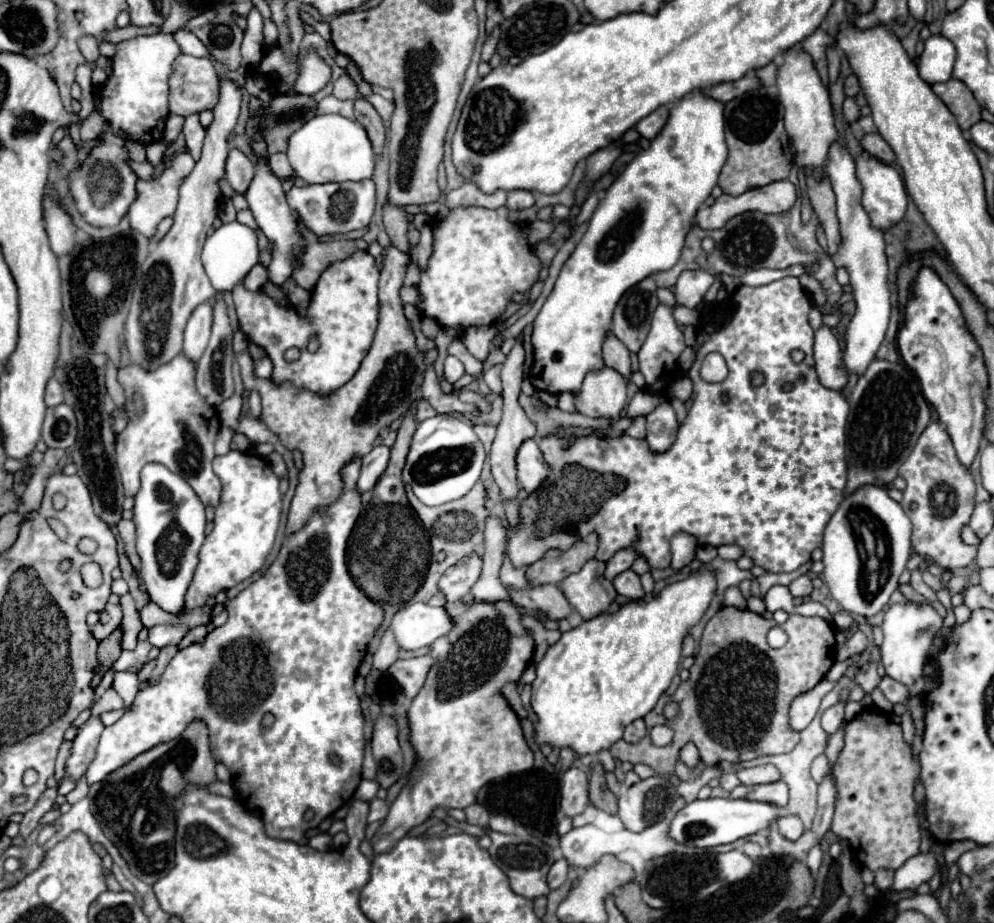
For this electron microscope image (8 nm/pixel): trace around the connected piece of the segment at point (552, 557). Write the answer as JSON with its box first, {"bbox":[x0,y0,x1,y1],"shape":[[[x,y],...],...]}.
{"bbox":[527,534,597,586],"shape":[[[591,534],[585,540],[579,540],[571,550],[557,552],[549,550],[539,562],[527,568],[527,580],[531,586],[543,586],[543,584],[557,584],[563,582],[567,576],[579,572],[587,560],[595,556],[597,550],[597,536]]]}

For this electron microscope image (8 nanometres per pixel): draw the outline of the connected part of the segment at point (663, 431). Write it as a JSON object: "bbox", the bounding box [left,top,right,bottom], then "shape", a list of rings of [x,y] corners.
{"bbox":[645,402,679,452],"shape":[[[669,402],[659,404],[651,414],[645,416],[647,420],[647,442],[653,452],[665,452],[673,442],[679,428],[675,410]]]}

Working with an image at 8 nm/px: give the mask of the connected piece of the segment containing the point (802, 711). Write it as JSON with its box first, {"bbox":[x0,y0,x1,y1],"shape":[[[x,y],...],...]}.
{"bbox":[789,680,833,730],"shape":[[[821,680],[813,690],[805,692],[805,694],[799,694],[799,696],[791,702],[789,718],[791,718],[791,728],[793,728],[793,730],[803,730],[803,728],[815,718],[821,698],[823,698],[831,688],[833,688],[831,682]]]}

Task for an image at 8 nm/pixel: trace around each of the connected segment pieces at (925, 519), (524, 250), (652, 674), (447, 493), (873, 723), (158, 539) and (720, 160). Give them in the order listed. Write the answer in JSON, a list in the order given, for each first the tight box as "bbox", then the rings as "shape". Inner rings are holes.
[{"bbox":[899,422,977,572],"shape":[[[931,422],[921,434],[915,450],[907,462],[899,468],[899,476],[905,478],[907,488],[903,492],[901,506],[913,522],[913,548],[919,556],[933,560],[941,568],[953,572],[957,568],[967,568],[975,556],[977,546],[969,546],[961,538],[961,528],[969,524],[971,512],[975,508],[975,476],[971,468],[963,468],[951,444],[951,438],[941,424]],[[925,450],[931,450],[931,456]],[[911,502],[917,504],[917,510],[911,510]]]},{"bbox":[415,206,541,332],"shape":[[[459,206],[449,210],[449,214],[441,220],[433,220],[433,254],[417,284],[421,300],[415,304],[415,308],[421,312],[421,316],[435,318],[441,326],[457,328],[461,332],[469,326],[491,326],[505,312],[513,294],[527,292],[537,282],[541,264],[531,250],[527,224],[513,222],[509,218],[509,212],[511,210],[507,206],[497,210]]]},{"bbox":[531,572,715,756],"shape":[[[697,572],[683,582],[669,584],[659,596],[653,596],[647,602],[627,602],[615,614],[591,618],[581,626],[561,634],[561,638],[549,646],[547,654],[537,664],[537,676],[531,684],[531,710],[537,716],[533,722],[535,744],[539,748],[571,748],[577,756],[585,756],[609,750],[617,740],[621,740],[625,726],[649,714],[659,696],[671,684],[671,678],[679,670],[683,638],[687,630],[701,620],[713,594],[715,574]]]},{"bbox":[403,414,485,506],"shape":[[[437,414],[419,422],[403,468],[403,482],[413,488],[413,494],[425,506],[441,506],[463,498],[479,480],[485,462],[485,450],[471,424],[449,416]]]},{"bbox":[831,706,921,870],"shape":[[[869,706],[871,710],[859,712],[851,722],[845,724],[845,742],[853,742],[843,748],[839,758],[835,760],[833,772],[837,776],[837,806],[835,806],[835,816],[831,830],[849,842],[855,860],[861,868],[869,870],[897,870],[909,860],[911,856],[919,854],[919,840],[921,840],[921,830],[919,830],[919,818],[915,814],[917,802],[913,800],[913,786],[919,780],[919,764],[913,760],[911,746],[903,742],[901,736],[901,726],[891,722],[889,716],[875,708]]]},{"bbox":[133,464,205,614],"shape":[[[147,464],[141,472],[141,490],[135,496],[133,512],[137,552],[143,560],[139,576],[147,586],[151,602],[165,612],[179,614],[185,604],[185,592],[193,580],[197,552],[205,540],[205,506],[181,476],[175,476],[163,464]]]},{"bbox":[531,92,727,396],"shape":[[[703,92],[683,98],[671,110],[665,128],[651,142],[651,148],[639,152],[635,160],[625,168],[625,172],[609,186],[605,198],[599,202],[589,220],[585,236],[565,262],[553,286],[553,292],[549,294],[533,322],[533,354],[535,358],[543,358],[543,366],[531,366],[531,372],[541,372],[545,392],[555,396],[569,392],[577,396],[587,372],[595,372],[605,366],[601,348],[611,332],[613,310],[623,292],[639,284],[643,278],[675,266],[681,256],[685,234],[693,224],[693,216],[711,194],[713,186],[717,184],[717,176],[727,160],[723,128],[725,120],[721,102],[707,98]]]}]

